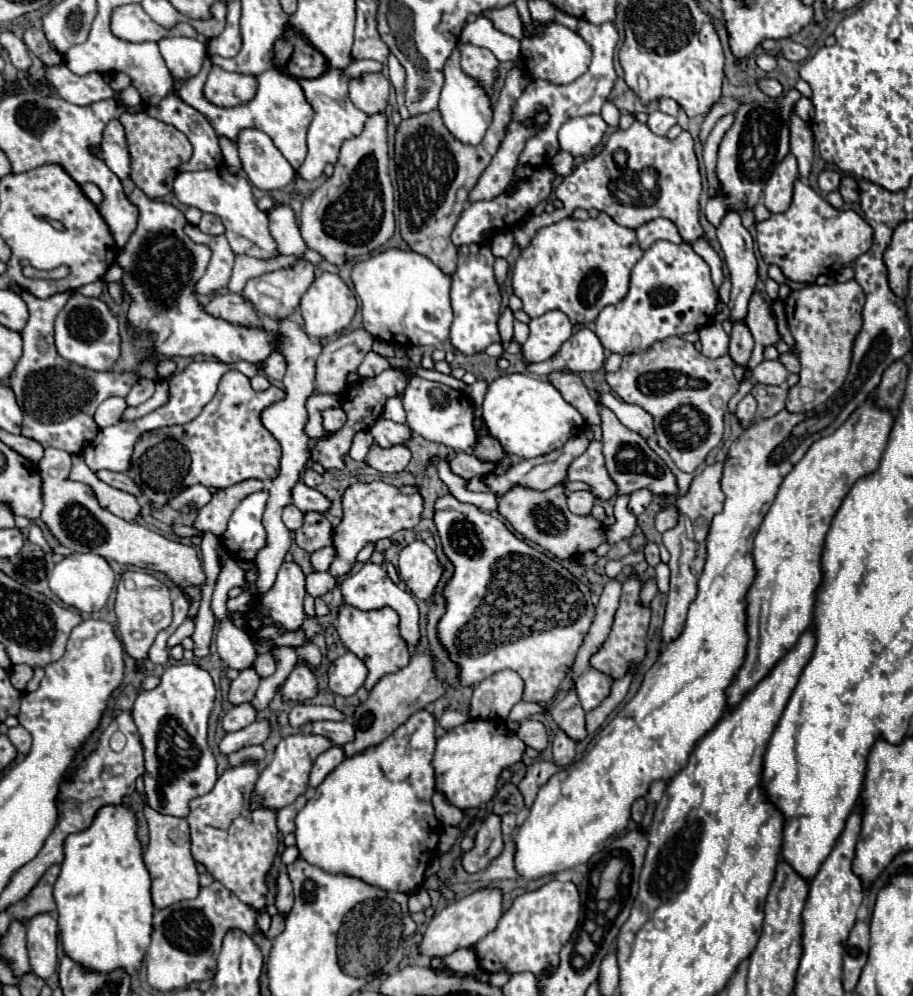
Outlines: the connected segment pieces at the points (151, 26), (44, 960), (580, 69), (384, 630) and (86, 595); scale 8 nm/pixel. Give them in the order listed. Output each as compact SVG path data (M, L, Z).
M138 3L122 5L112 11L110 29L118 39L130 43L144 43L144 41L160 41L164 37L196 37L196 31L188 23L178 23L174 29L164 29L162 25L154 23L146 11Z
M42 913L28 921L26 931L32 973L36 973L40 979L48 979L58 965L58 921L50 913Z
M550 25L544 31L544 37L532 37L532 45L524 43L524 67L532 79L546 79L558 85L568 85L588 71L590 59L592 51L586 41L578 33L560 25Z
M342 605L340 615L338 615L338 635L342 643L348 647L348 651L358 655L368 667L368 677L364 683L366 691L370 691L384 675L396 673L398 669L406 667L410 661L410 651L398 631L398 613L390 607L374 609L374 611L360 611L350 605Z
M70 553L60 563L56 563L50 575L50 591L66 605L84 613L100 611L106 605L112 587L114 587L114 571L108 565L108 561L96 553Z

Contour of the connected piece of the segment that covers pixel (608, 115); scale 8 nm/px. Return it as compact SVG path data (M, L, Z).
M606 101L604 103L604 107L602 107L602 119L608 123L608 125L612 125L612 127L618 127L618 117L620 117L620 111L616 109L616 105L612 103L612 101Z

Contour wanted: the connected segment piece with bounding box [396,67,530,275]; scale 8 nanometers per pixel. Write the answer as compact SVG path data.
M514 67L508 71L494 107L494 121L478 147L458 143L458 139L454 139L454 135L446 131L438 109L426 115L412 115L404 119L396 129L396 181L400 193L398 223L402 239L412 251L428 257L448 275L456 271L458 257L458 249L450 241L450 233L464 209L464 203L468 201L468 191L476 185L480 173L488 167L490 159L498 151L504 139L504 129L510 123L512 105L522 95L528 79L530 77L522 69Z

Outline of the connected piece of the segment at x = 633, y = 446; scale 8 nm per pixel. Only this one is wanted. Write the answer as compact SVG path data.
M600 409L602 417L602 443L604 443L604 457L606 457L606 469L612 477L612 481L618 485L618 493L632 493L636 489L650 489L652 493L666 497L666 495L676 495L676 479L672 471L666 467L666 463L648 447L646 439L640 437L638 433L630 431L624 427L618 417L608 409Z

